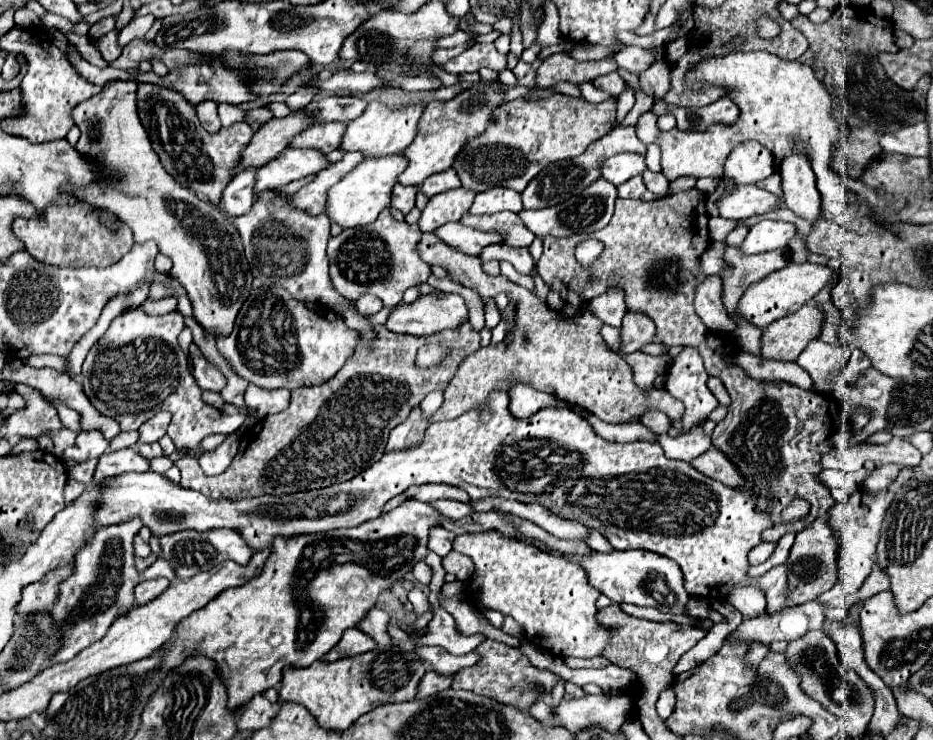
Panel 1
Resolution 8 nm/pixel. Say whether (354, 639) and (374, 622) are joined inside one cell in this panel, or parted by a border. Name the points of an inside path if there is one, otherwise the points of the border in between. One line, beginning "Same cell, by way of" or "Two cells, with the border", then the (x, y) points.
Two cells, with the border (356, 627), (357, 629), (363, 630), (365, 633), (367, 633), (369, 637), (372, 637), (377, 642), (378, 646)

